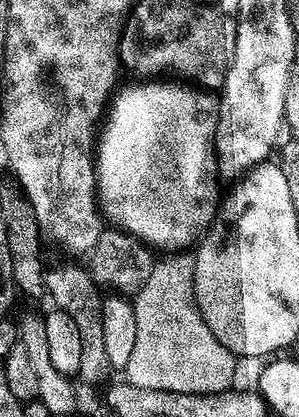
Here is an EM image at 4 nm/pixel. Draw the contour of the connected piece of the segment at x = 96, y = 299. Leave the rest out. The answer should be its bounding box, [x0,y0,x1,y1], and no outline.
[44,264,114,386]

